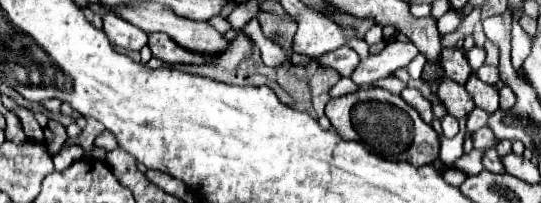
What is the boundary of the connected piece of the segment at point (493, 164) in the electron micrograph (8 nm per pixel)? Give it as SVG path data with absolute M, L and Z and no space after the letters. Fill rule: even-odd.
M493 148L487 150L487 154L485 154L485 158L483 158L483 166L485 166L485 170L489 170L489 172L493 172L493 174L503 174L503 172L505 172L503 162L499 160L499 156L497 156L497 152L495 152Z

